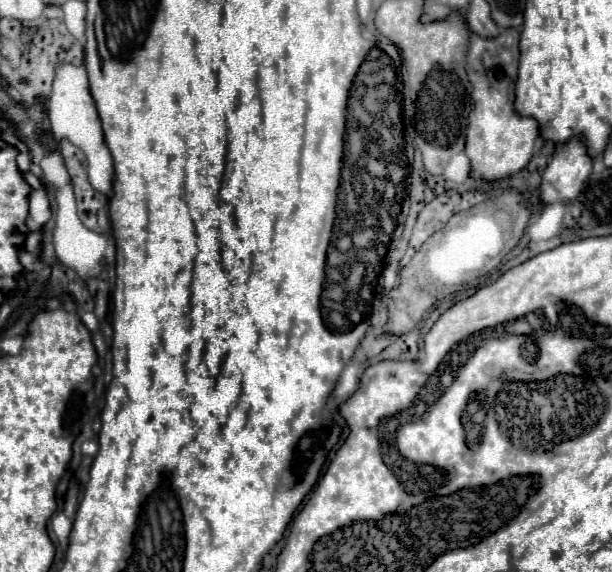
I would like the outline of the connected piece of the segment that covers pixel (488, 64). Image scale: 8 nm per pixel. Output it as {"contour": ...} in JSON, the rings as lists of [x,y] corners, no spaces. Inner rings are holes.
{"contour":[[[505,29],[493,39],[485,39],[477,33],[469,33],[467,47],[467,77],[473,87],[471,105],[473,111],[467,119],[467,143],[465,155],[471,161],[471,177],[485,181],[507,179],[527,167],[535,141],[539,139],[539,127],[535,119],[519,117],[513,111],[513,87],[517,79],[519,61],[519,29]]]}

